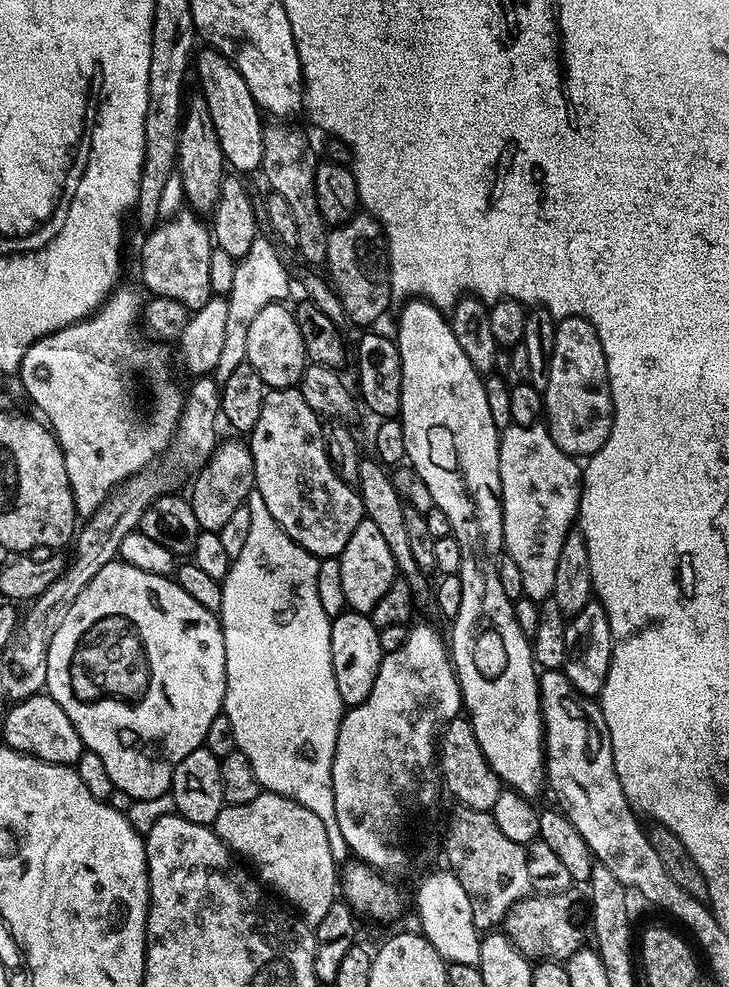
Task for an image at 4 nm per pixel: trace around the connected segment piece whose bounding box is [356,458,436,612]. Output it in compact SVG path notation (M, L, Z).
M374 458L361 459L359 464L359 482L356 485L363 500L364 513L367 519L370 519L378 530L382 533L387 546L390 548L390 554L394 555L394 562L397 573L410 586L413 605L420 611L436 609L436 594L427 573L424 573L418 566L410 549L409 539L407 537L404 521L404 503L394 487L391 475L385 470L385 467Z

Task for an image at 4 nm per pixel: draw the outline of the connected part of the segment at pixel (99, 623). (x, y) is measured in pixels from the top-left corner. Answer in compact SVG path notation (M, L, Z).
M113 562L98 571L94 575L92 581L86 586L78 598L75 598L73 604L66 610L66 618L58 627L57 633L54 634L53 640L48 648L48 665L46 666L46 692L54 698L54 702L58 702L58 706L62 706L62 710L66 710L66 718L70 718L70 722L74 722L74 730L78 730L78 734L82 738L85 749L94 754L98 754L98 758L102 758L102 762L106 765L106 770L112 779L113 788L124 790L130 794L134 800L142 798L158 798L162 793L169 791L172 786L172 775L174 774L174 766L178 766L178 762L182 762L182 758L186 758L186 754L190 754L190 750L201 747L206 738L206 730L210 730L210 722L214 722L214 718L221 715L224 707L224 695L226 694L226 646L224 645L224 632L220 629L220 622L217 613L208 612L206 606L198 606L198 602L194 602L194 598L190 598L190 594L186 594L186 590L182 590L176 585L175 579L159 576L158 574L150 574L146 570L138 570L138 566L130 566L123 562Z

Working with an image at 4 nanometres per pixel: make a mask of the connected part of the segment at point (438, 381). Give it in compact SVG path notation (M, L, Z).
M412 298L407 301L408 304L400 312L400 325L394 331L394 339L400 357L402 358L402 406L400 407L399 421L406 434L406 460L410 467L416 471L418 478L426 482L430 490L430 498L433 505L450 518L452 527L452 537L458 542L462 549L462 566L458 573L462 582L462 606L458 606L458 614L451 621L452 640L450 636L450 659L453 668L456 669L456 681L460 683L460 694L462 697L462 708L466 713L466 718L472 724L474 734L478 738L478 746L482 746L482 752L490 762L490 766L500 776L501 781L511 791L519 792L525 798L536 798L540 792L540 787L546 784L546 761L544 758L544 719L540 713L540 677L538 675L538 665L533 659L533 645L529 637L524 636L519 629L518 622L515 621L515 610L513 600L506 598L506 590L502 590L502 582L498 578L498 561L502 555L504 545L503 532L503 506L501 504L500 478L499 478L499 446L502 435L501 429L497 428L494 418L490 414L490 402L486 400L486 390L484 389L484 380L476 372L474 366L470 364L470 359L458 346L458 339L454 336L454 330L449 324L449 317L441 309L429 304L423 298Z

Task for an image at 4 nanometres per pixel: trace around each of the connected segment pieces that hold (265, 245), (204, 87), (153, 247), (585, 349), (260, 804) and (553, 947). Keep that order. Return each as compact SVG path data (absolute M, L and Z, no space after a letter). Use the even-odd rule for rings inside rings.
M256 239L254 246L250 246L250 254L243 256L234 270L234 286L226 294L228 302L226 339L223 342L222 354L218 358L218 366L214 373L217 381L223 382L226 378L230 378L235 368L247 361L246 330L250 330L250 322L254 322L258 310L262 310L262 306L270 306L289 299L287 296L290 268L288 272L283 258L280 257L281 249L271 239L268 240Z
M211 46L201 47L194 56L194 76L200 79L199 91L202 93L204 101L208 106L208 113L214 122L214 130L218 134L218 142L220 149L224 155L225 161L229 165L232 164L237 173L245 174L244 172L257 171L262 162L262 150L264 149L264 130L266 127L265 121L260 121L262 117L262 109L257 106L254 94L250 94L250 86L246 86L246 78L242 78L242 74L236 67L232 65L232 61L225 58L222 53L217 52Z
M191 210L166 220L157 223L145 235L148 237L140 248L140 272L144 275L144 284L152 291L153 297L165 296L177 300L190 310L206 306L206 302L214 296L210 286L210 254L214 241L209 225L205 221L203 224L200 221L203 219Z
M566 316L557 323L550 378L542 391L546 427L554 443L568 456L590 458L610 438L612 391L606 354L591 322L581 316Z
M262 790L258 794L258 798L254 798L254 802L225 804L218 814L218 818L210 827L215 832L216 837L237 857L245 856L245 858L240 858L251 865L255 875L277 897L285 896L289 900L287 903L299 913L305 924L315 926L322 922L322 918L329 913L330 906L337 902L338 857L330 850L330 838L326 834L326 826L322 826L322 818L318 818L318 814L314 814L314 810L306 810L306 806L302 806L282 794Z
M571 891L530 894L516 903L504 917L504 935L510 937L517 950L533 962L549 958L566 962L586 944L584 932L580 929L580 908L572 895Z

